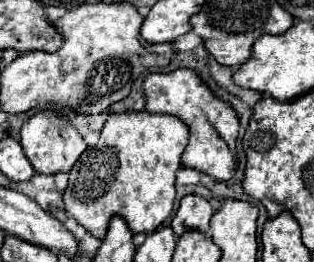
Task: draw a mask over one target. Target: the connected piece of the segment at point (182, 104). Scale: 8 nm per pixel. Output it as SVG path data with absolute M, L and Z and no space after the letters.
M177 69L171 73L151 73L145 83L145 111L169 113L189 127L189 143L181 155L181 165L203 171L219 181L229 181L235 173L235 141L239 133L237 113L217 99L193 69Z

